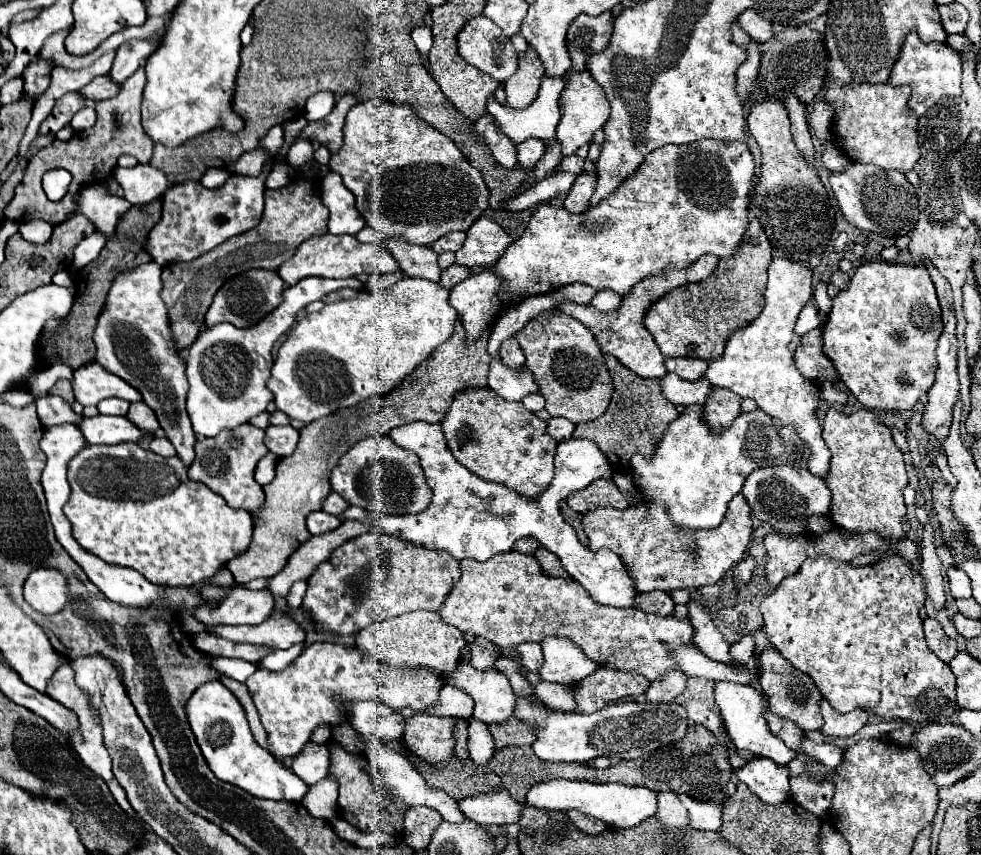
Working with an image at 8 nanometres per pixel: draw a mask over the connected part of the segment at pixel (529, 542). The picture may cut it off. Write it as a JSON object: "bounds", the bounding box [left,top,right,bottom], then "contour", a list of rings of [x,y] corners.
{"bounds":[514,538,540,554],"contour":[[[522,538],[522,540],[516,542],[514,550],[522,552],[522,554],[534,554],[534,550],[536,550],[538,546],[540,546],[540,544],[538,544],[534,538]]]}

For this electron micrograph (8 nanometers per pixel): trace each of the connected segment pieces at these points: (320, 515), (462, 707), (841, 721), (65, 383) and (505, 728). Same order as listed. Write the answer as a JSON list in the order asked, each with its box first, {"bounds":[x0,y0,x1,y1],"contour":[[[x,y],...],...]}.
[{"bounds":[306,512,340,534],"contour":[[[312,512],[308,514],[306,518],[306,528],[310,534],[324,534],[324,532],[330,532],[334,528],[340,526],[340,520],[328,512]]]},{"bounds":[428,684,474,718],"contour":[[[444,684],[444,686],[442,686],[440,704],[434,706],[434,710],[430,710],[428,714],[468,718],[468,716],[472,714],[472,710],[474,710],[474,700],[470,698],[470,694],[466,694],[466,692],[460,690],[458,686]]]},{"bounds":[820,700,868,736],"contour":[[[826,700],[820,702],[820,708],[824,718],[824,726],[820,730],[828,736],[852,736],[868,722],[868,714],[862,708],[848,714],[838,714]]]},{"bounds":[48,380,74,404],"contour":[[[62,380],[62,382],[56,382],[48,394],[56,394],[56,396],[62,396],[68,404],[74,402],[74,394],[72,394],[72,384],[70,380]]]},{"bounds":[488,714,536,748],"contour":[[[512,714],[502,724],[488,724],[490,734],[494,736],[496,748],[506,746],[530,746],[536,740],[536,728],[522,722],[516,714]]]}]

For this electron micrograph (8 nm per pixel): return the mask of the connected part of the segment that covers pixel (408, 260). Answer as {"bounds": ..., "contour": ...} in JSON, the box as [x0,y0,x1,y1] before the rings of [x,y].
{"bounds":[358,226,440,282],"contour":[[[368,226],[358,232],[358,240],[384,244],[396,258],[400,270],[410,278],[424,278],[432,282],[438,282],[440,278],[440,268],[436,262],[438,254],[428,246],[410,246],[408,242],[402,242],[402,238],[382,238]]]}

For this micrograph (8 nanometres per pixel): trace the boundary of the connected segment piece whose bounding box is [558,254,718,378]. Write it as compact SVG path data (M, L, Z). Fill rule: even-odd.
M706 254L706 258L700 258L698 262L694 262L694 264L690 266L690 270L684 270L682 274L678 274L676 270L670 270L670 274L662 274L662 278L648 278L646 282L638 282L638 286L634 286L634 290L622 300L622 308L616 310L616 312L610 312L610 314L602 314L602 312L598 312L596 308L592 308L590 304L580 306L580 304L576 304L576 302L560 302L558 308L560 308L564 314L568 314L568 316L580 320L584 326L588 326L588 328L594 332L594 336L596 336L600 348L602 348L604 352L612 354L612 356L618 356L618 360L620 360L626 368L630 368L632 372L636 372L638 376L644 376L644 378L664 378L664 374L666 374L664 356L660 354L660 350L658 350L654 338L652 338L652 336L646 332L646 328L642 326L644 312L648 310L648 306L650 306L654 300L662 298L668 290L674 290L674 288L678 288L678 286L682 286L682 284L706 280L706 278L714 272L716 266L718 266L718 258L714 258L712 254Z

